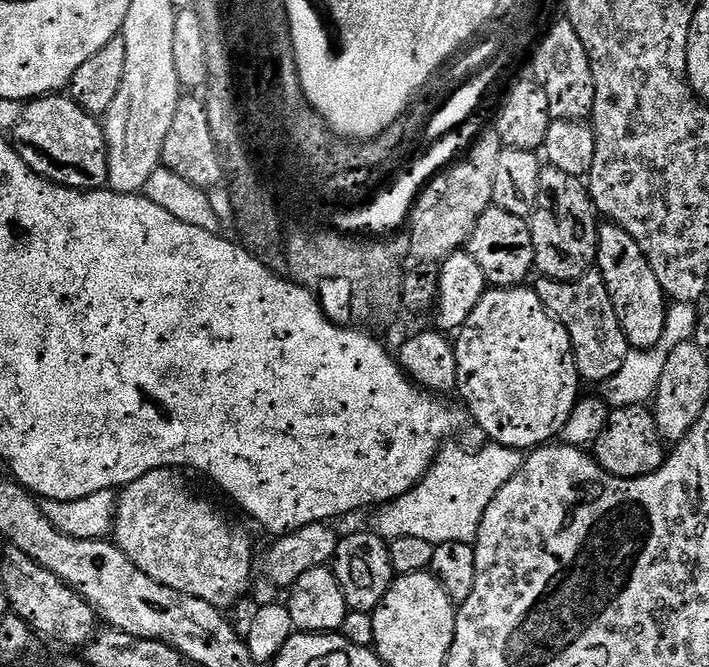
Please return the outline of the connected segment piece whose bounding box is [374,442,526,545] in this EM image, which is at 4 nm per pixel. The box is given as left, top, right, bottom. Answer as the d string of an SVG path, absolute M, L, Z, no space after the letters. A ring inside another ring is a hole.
M491 442L485 445L485 448L480 448L477 452L467 452L464 448L451 448L452 446L441 448L431 470L410 491L375 509L376 535L383 536L388 542L394 538L422 538L434 545L446 542L472 544L478 534L478 528L482 526L486 508L490 506L490 502L494 502L494 494L498 494L498 490L502 490L502 486L506 486L506 482L510 482L510 478L514 478L518 470L522 470L526 459L525 453L519 448L507 448Z

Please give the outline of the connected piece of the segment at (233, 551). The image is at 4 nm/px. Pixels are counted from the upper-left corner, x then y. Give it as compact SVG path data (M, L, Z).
M159 468L119 493L114 543L138 570L142 570L142 574L150 574L154 582L162 582L162 586L170 586L170 590L202 598L202 602L210 602L210 606L228 610L231 604L243 598L252 580L252 540L242 529L235 528L214 505L207 504L200 496L192 496L180 476L183 475L179 471Z

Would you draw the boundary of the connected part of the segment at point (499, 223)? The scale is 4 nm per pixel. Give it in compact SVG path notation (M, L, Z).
M490 207L478 218L472 235L468 237L467 251L482 266L482 274L497 288L510 288L525 283L528 271L533 271L536 263L534 238L529 221L523 216L515 216L498 207Z

